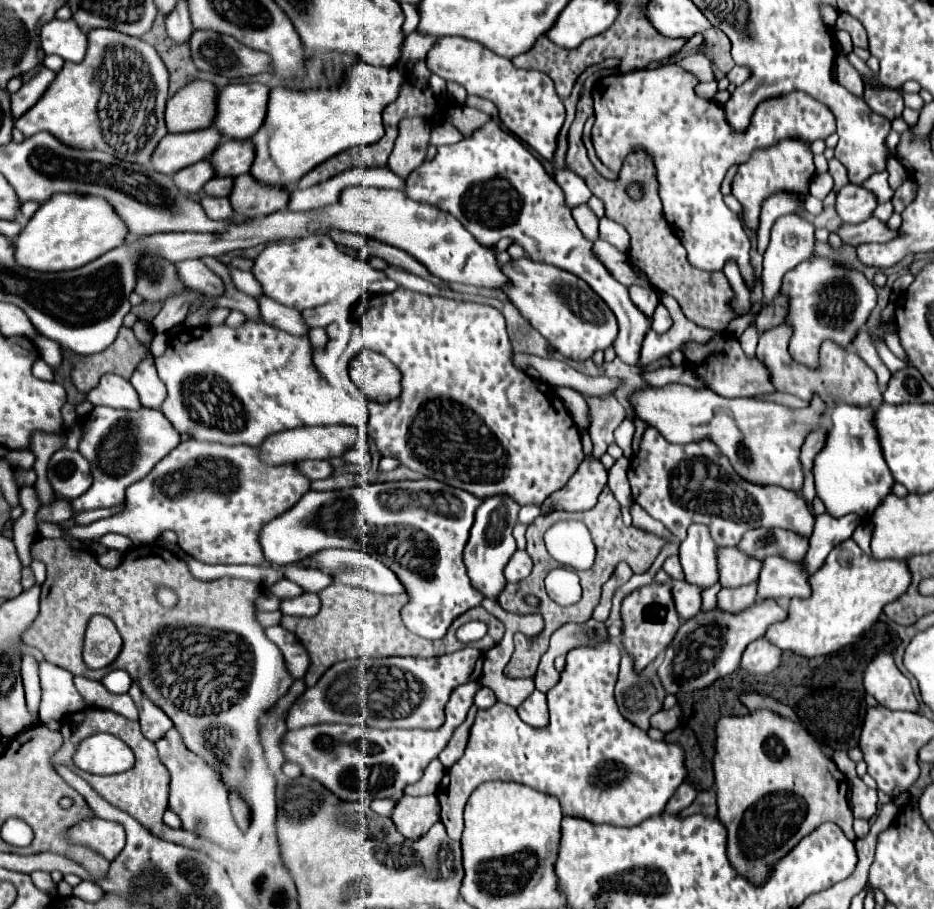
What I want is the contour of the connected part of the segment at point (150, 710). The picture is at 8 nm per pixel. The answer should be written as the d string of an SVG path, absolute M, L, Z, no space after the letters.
M137 681L131 683L129 695L133 697L133 701L137 701L137 709L139 709L139 723L141 723L141 731L149 741L157 741L161 735L165 735L171 727L173 721L165 715L163 709L159 709L137 685Z

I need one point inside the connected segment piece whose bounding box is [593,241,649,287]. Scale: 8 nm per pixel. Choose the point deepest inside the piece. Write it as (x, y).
(617, 264)

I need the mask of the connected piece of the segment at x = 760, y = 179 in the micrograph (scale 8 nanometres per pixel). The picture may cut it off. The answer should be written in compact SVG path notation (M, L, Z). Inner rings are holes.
M781 141L777 149L761 149L753 153L751 161L739 165L739 171L733 179L733 195L737 201L743 205L743 223L751 229L759 229L759 215L761 215L761 205L767 197L775 193L793 193L801 201L809 195L809 183L815 175L815 165L813 165L813 155L809 153L809 145L803 141Z

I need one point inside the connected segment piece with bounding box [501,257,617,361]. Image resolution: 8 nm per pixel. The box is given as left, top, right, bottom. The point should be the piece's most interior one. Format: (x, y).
(574, 319)

